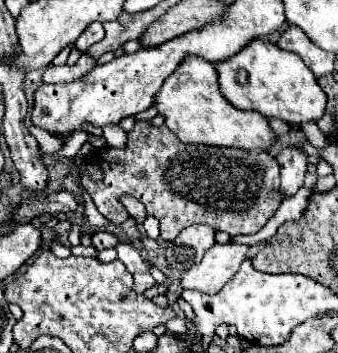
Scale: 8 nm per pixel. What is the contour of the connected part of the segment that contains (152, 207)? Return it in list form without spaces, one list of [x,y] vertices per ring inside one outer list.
[[[137,121],[135,127],[127,133],[127,145],[123,149],[117,147],[105,147],[99,151],[93,151],[93,155],[87,159],[89,163],[97,165],[103,173],[103,179],[95,181],[91,173],[81,173],[81,185],[87,189],[91,199],[95,201],[97,211],[113,221],[115,225],[121,225],[125,219],[129,219],[127,209],[121,203],[123,195],[131,195],[137,201],[141,201],[147,209],[147,215],[155,217],[161,223],[161,239],[173,241],[185,227],[195,223],[211,225],[215,231],[225,231],[231,237],[237,233],[257,233],[267,219],[277,211],[281,205],[281,193],[279,193],[279,163],[269,153],[253,153],[247,155],[245,151],[233,151],[223,147],[193,147],[185,145],[173,135],[165,125],[155,127],[149,121]]]

